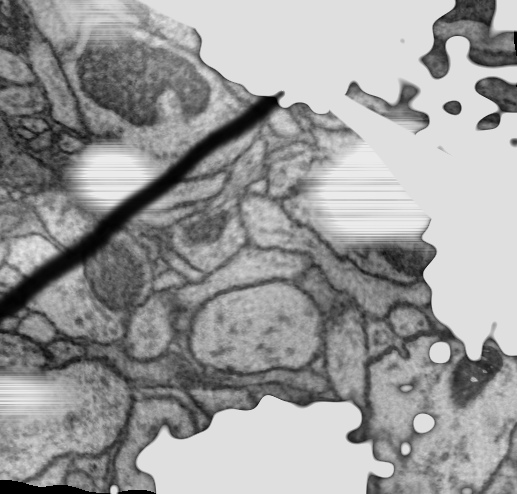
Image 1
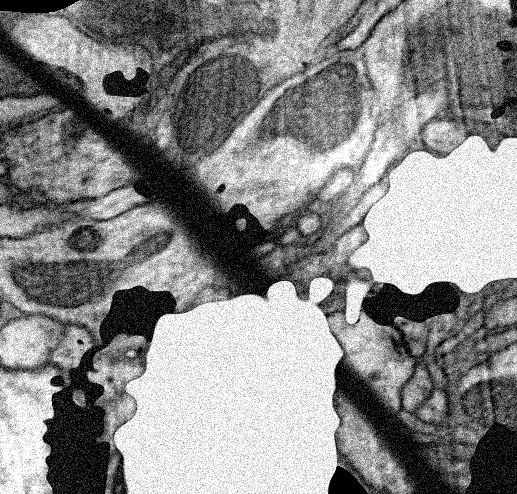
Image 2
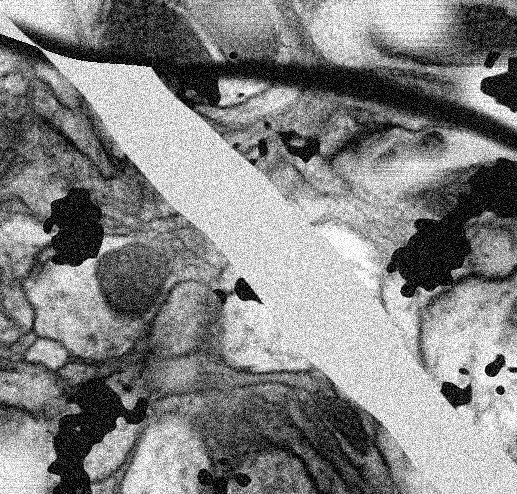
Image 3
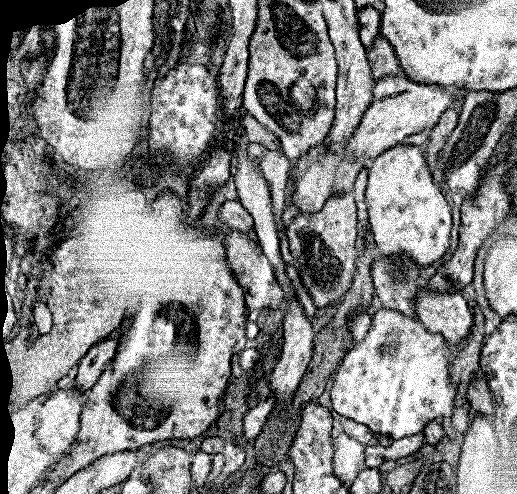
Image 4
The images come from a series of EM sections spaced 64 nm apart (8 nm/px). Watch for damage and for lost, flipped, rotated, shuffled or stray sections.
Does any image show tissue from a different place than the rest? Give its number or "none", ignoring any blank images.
none

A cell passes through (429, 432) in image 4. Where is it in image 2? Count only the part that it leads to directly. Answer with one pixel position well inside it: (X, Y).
(435, 410)

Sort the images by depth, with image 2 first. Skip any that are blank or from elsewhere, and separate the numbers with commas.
2, 3, 1, 4

